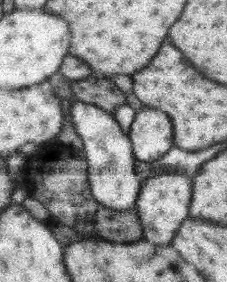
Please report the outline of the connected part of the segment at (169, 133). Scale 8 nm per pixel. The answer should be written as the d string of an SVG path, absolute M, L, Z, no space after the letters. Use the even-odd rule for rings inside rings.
M144 106L135 113L127 134L134 156L143 162L160 160L173 146L174 129L168 115L152 106Z

